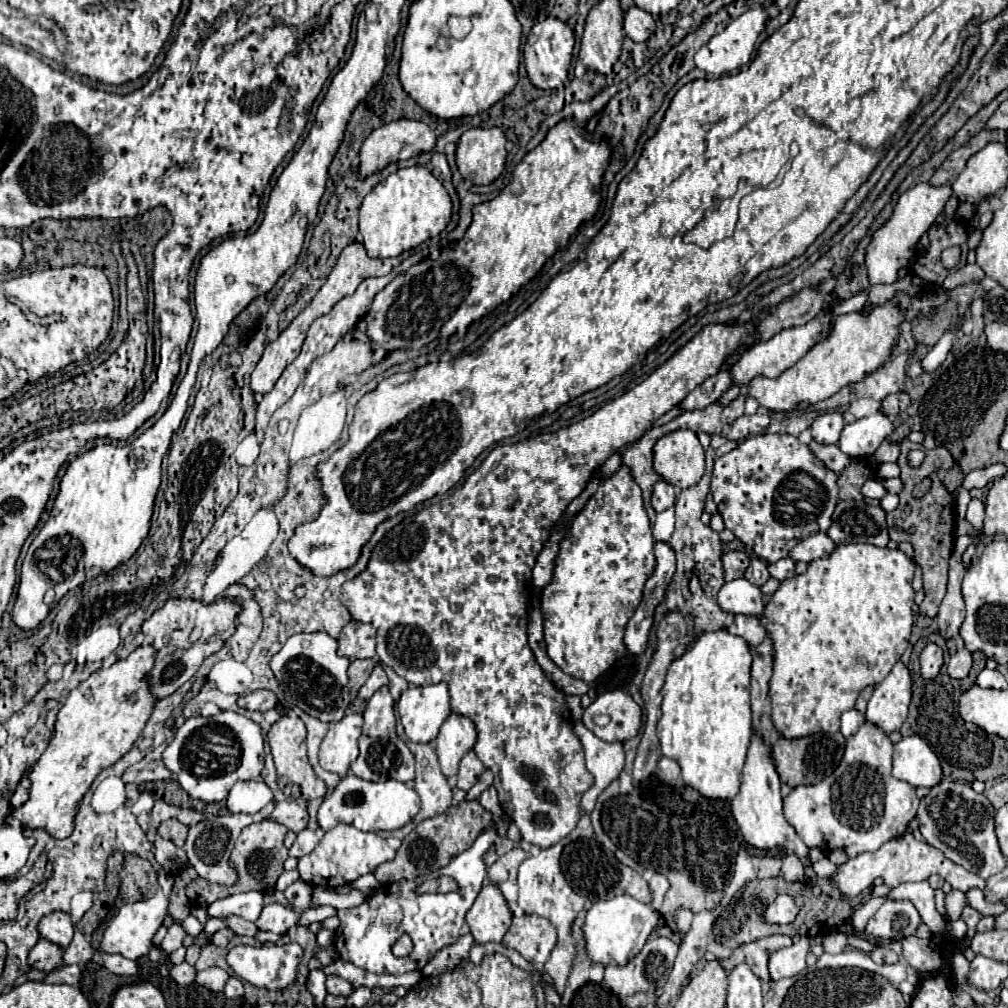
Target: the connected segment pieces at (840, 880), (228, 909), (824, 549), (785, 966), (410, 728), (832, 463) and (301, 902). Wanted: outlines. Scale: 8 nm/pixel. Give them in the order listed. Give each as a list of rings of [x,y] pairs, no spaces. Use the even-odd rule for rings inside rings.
[[[905,832],[897,840],[891,840],[891,842],[883,844],[877,852],[863,852],[861,856],[851,858],[845,864],[837,866],[837,872],[831,876],[831,884],[835,888],[839,888],[845,896],[857,896],[857,894],[865,892],[867,888],[871,888],[875,878],[881,878],[885,882],[885,886],[895,888],[901,882],[927,880],[933,874],[939,874],[945,882],[949,882],[953,888],[963,890],[963,892],[967,892],[973,886],[983,888],[983,880],[977,874],[973,874],[973,872],[965,870],[963,866],[955,864],[941,850],[929,846],[925,840],[915,840],[913,834],[909,834],[909,832]]]
[[[241,892],[241,894],[233,894],[227,896],[223,900],[213,902],[207,908],[209,918],[225,918],[225,916],[241,916],[245,920],[255,922],[263,910],[263,894],[261,892]]]
[[[813,534],[813,536],[807,536],[805,540],[801,540],[791,552],[789,552],[789,558],[795,560],[795,562],[809,562],[809,560],[815,560],[815,558],[821,558],[821,556],[829,556],[829,552],[833,552],[835,544],[833,540],[829,540],[827,534]]]
[[[801,938],[789,948],[781,948],[773,952],[769,958],[769,972],[773,980],[781,980],[787,976],[795,976],[805,968],[805,956],[809,952],[809,942],[807,938]]]
[[[447,684],[413,686],[397,702],[401,724],[411,742],[431,742],[437,738],[441,724],[451,714]]]
[[[811,440],[809,448],[835,474],[841,474],[843,468],[849,464],[849,456],[845,452],[841,452],[839,446],[835,446],[835,444],[819,444],[819,442]]]
[[[297,880],[293,882],[287,890],[285,890],[285,898],[289,900],[289,904],[295,908],[295,910],[307,910],[309,904],[311,904],[311,896],[313,896],[313,886],[303,882],[303,880]]]

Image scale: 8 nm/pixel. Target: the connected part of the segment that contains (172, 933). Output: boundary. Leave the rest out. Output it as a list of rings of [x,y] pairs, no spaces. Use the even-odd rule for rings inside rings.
[[[175,922],[175,924],[167,930],[167,934],[165,934],[165,938],[161,940],[159,948],[161,948],[163,952],[171,954],[171,952],[175,952],[177,948],[183,946],[183,936],[185,936],[185,930]]]

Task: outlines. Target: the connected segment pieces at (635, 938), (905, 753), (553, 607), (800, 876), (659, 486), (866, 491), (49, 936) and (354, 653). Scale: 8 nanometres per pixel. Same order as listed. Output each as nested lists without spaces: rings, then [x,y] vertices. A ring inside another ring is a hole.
[[[629,894],[615,896],[605,902],[595,902],[585,916],[583,938],[585,950],[593,964],[603,966],[625,966],[647,942],[647,936],[659,922],[659,912],[655,912],[649,904],[633,900]]]
[[[909,736],[901,738],[901,742],[895,744],[893,776],[911,784],[913,788],[931,788],[943,778],[943,770],[939,758],[927,746],[927,742],[919,736]]]
[[[621,466],[619,472],[601,482],[597,494],[575,516],[569,534],[561,542],[561,550],[553,570],[553,580],[549,586],[545,586],[541,596],[547,654],[565,674],[571,674],[585,682],[593,682],[617,658],[621,658],[627,652],[623,642],[625,626],[627,620],[633,616],[637,602],[643,600],[643,586],[655,570],[653,544],[655,538],[651,534],[649,516],[643,508],[641,488],[633,484],[629,468]]]
[[[795,854],[785,856],[781,872],[783,872],[783,878],[785,878],[787,882],[805,880],[805,866],[803,866],[803,862],[801,862],[801,860],[799,860]]]
[[[657,480],[653,486],[651,504],[653,504],[655,512],[663,512],[663,510],[671,508],[675,504],[675,488],[671,484],[667,484],[665,480]]]
[[[867,480],[867,482],[863,484],[863,488],[861,488],[861,494],[867,496],[867,498],[877,498],[877,500],[881,500],[881,498],[885,496],[885,488],[883,488],[883,484],[881,484],[879,480]]]
[[[51,912],[51,914],[43,916],[37,928],[39,928],[41,938],[45,938],[61,948],[67,948],[73,938],[73,922],[67,912]]]
[[[351,620],[339,636],[339,656],[347,656],[349,660],[355,658],[373,658],[375,656],[375,628],[371,624],[363,624]]]

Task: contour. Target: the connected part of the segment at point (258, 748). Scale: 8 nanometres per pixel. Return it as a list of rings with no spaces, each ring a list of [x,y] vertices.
[[[219,712],[211,718],[193,716],[175,732],[173,742],[163,752],[163,762],[177,774],[181,788],[191,798],[223,802],[235,782],[253,780],[261,774],[265,762],[263,734],[259,724],[237,712]]]

